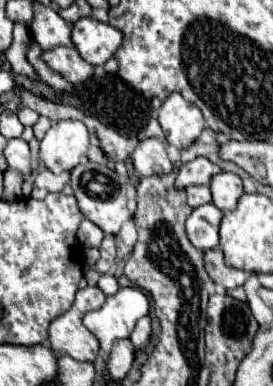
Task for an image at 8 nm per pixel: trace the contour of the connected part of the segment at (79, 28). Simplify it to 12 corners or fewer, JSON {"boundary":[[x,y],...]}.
{"boundary":[[83,17],[71,39],[87,63],[103,65],[121,45],[123,33]]}

